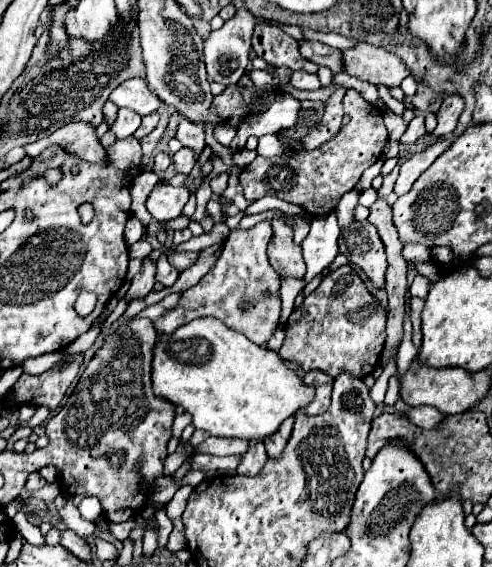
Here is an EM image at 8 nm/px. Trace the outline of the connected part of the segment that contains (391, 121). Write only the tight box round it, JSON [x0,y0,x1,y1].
[383,109,407,141]

